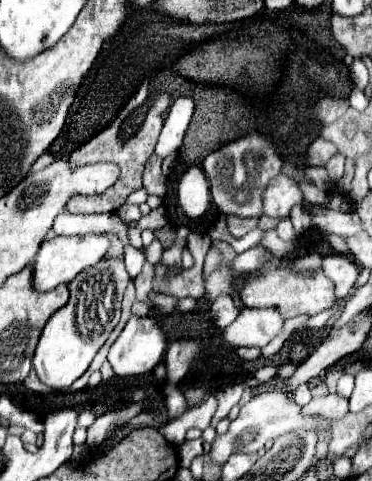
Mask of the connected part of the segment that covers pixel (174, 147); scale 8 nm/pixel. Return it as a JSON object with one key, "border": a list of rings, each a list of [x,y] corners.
{"border":[[[177,98],[165,118],[165,126],[161,130],[154,153],[159,158],[167,158],[181,149],[185,137],[185,130],[193,116],[193,100],[191,98]]]}

